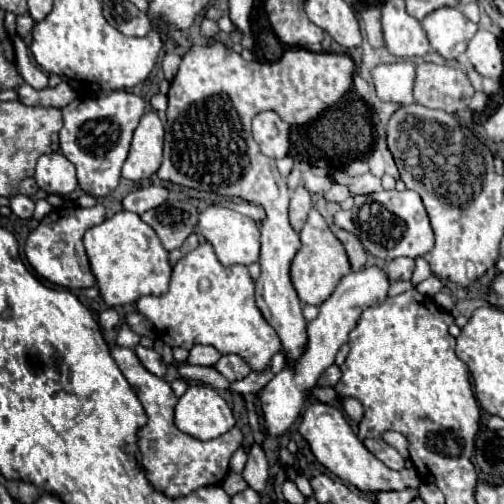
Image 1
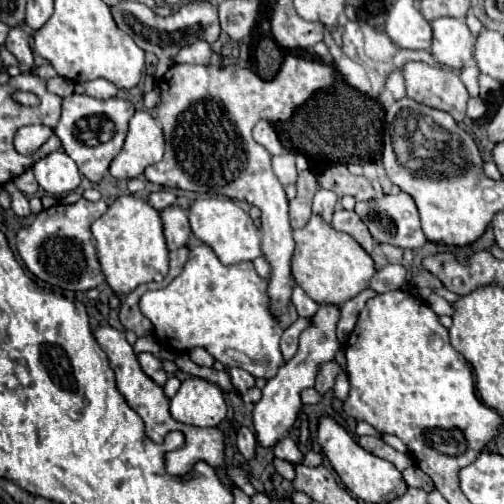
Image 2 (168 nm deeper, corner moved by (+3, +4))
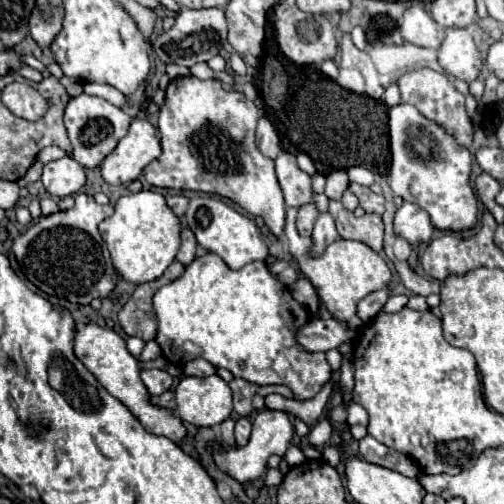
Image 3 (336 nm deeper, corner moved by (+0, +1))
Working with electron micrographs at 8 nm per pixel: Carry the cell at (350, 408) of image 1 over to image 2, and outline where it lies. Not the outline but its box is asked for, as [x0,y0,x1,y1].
[334,373,350,401]

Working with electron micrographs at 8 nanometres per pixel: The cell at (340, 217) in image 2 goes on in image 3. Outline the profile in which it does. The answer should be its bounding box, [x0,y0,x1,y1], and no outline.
[329,200,383,252]

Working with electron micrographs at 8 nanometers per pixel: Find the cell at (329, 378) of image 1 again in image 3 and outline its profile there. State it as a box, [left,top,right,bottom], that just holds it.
[153,252,331,400]

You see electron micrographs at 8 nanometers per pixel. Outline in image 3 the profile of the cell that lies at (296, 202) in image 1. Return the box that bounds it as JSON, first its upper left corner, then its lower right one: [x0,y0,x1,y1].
[297,204,319,236]

